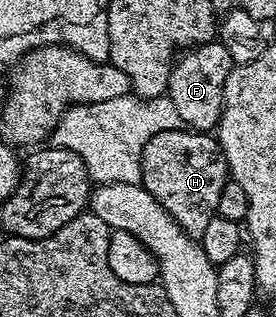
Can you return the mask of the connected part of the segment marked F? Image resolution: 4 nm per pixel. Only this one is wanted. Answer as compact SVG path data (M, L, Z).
M220 41L190 48L176 58L169 77L166 96L173 101L186 128L204 133L214 130L223 112L223 87L233 66L232 59Z

